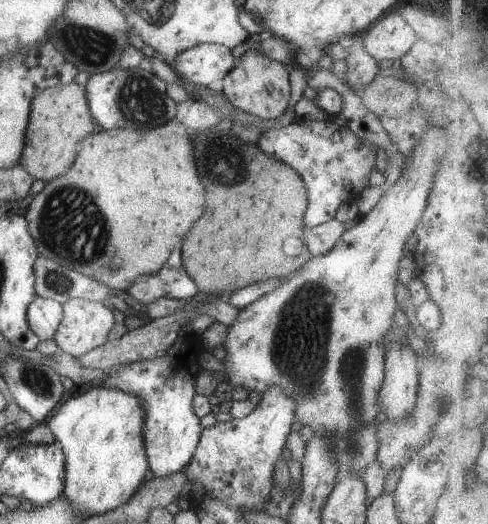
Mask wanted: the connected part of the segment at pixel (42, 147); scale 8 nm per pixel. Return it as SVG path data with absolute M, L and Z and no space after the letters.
M58 83L33 98L25 131L25 147L19 157L19 164L34 180L39 179L46 184L65 175L75 163L80 141L98 129L85 91L83 84Z

